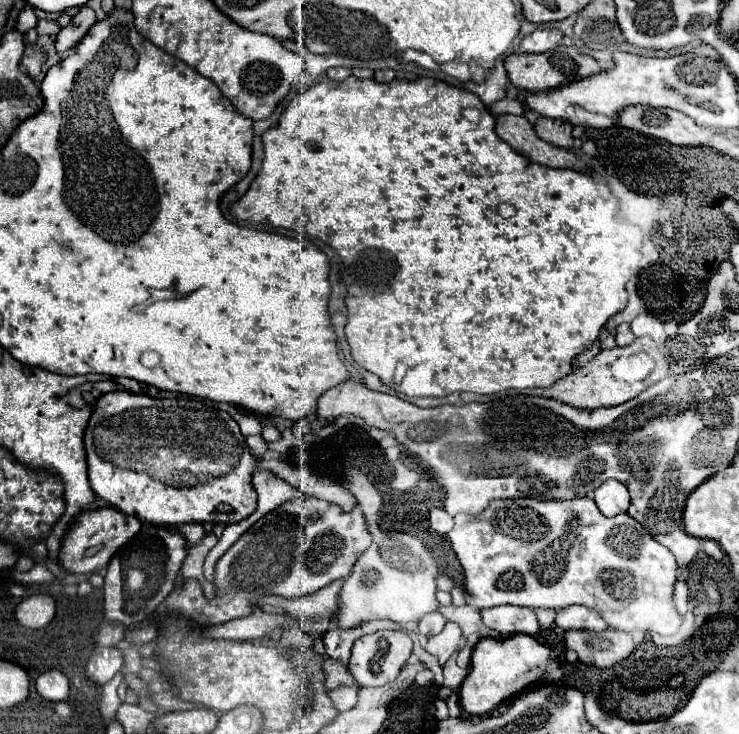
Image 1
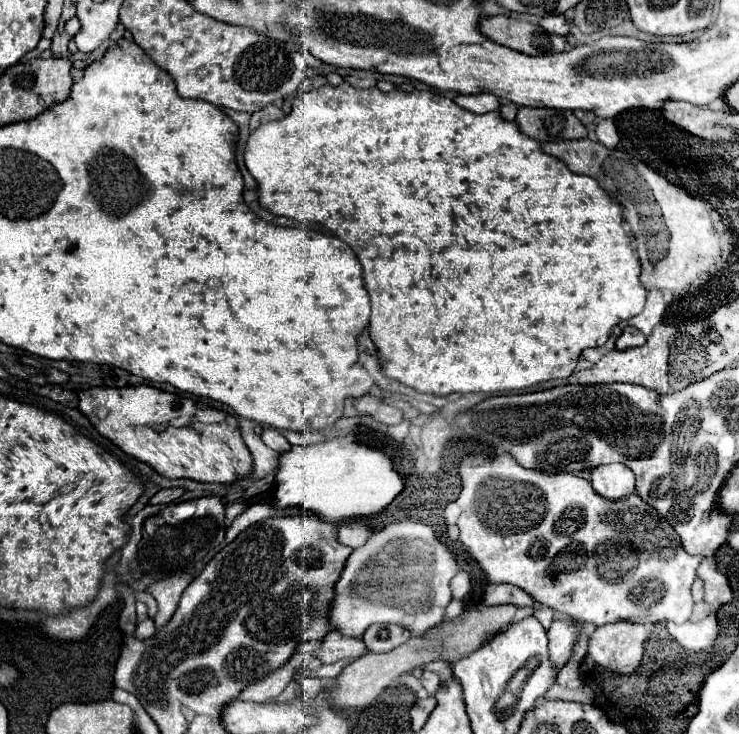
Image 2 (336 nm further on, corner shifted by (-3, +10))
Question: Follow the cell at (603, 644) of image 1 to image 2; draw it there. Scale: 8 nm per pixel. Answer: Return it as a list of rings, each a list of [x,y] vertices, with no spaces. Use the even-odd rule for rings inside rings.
[[[627,621],[597,627],[589,641],[589,657],[617,675],[635,673],[641,663],[649,629]]]

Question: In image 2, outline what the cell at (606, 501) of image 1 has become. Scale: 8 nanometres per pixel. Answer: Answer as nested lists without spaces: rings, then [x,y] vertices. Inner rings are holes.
[[[619,463],[595,467],[591,473],[591,483],[599,495],[611,501],[623,499],[635,491],[635,475]]]

